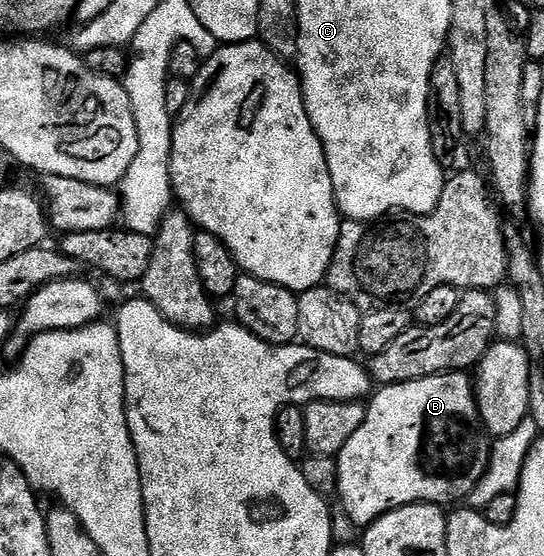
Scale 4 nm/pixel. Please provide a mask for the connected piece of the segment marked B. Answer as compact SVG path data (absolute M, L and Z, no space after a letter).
M466 373L434 374L421 380L409 380L392 386L379 386L366 403L367 419L349 444L341 448L337 499L341 510L358 528L372 526L390 510L412 506L414 502L433 502L446 507L447 502L462 503L477 488L491 463L492 439L483 428L472 379Z

